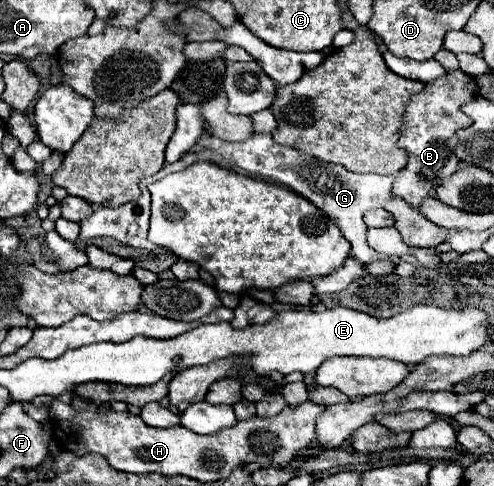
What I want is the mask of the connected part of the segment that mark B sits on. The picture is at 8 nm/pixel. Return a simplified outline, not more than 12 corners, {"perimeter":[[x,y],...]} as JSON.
{"perimeter":[[461,70],[411,98],[393,194],[413,208],[457,170],[475,98]]}

